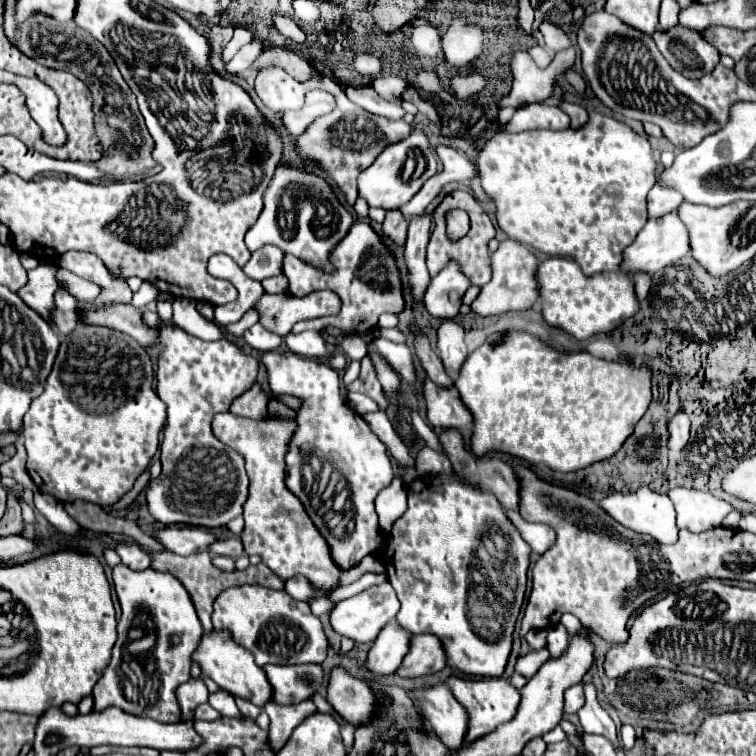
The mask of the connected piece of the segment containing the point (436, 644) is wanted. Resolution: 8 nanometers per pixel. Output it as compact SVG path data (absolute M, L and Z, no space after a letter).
M422 634L414 636L410 644L410 654L406 654L398 676L402 678L418 678L424 674L438 672L446 666L446 652L438 636Z

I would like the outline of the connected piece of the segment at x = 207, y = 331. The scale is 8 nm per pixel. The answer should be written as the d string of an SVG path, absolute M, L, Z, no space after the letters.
M175 298L172 303L174 324L204 341L216 341L226 338L217 325L206 321L198 314L196 304L196 300Z

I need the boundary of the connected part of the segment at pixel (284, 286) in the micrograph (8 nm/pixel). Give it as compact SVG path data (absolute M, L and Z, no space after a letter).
M280 274L280 276L276 276L276 278L262 280L262 288L264 288L264 292L278 294L278 292L286 292L286 290L288 290L288 282L286 282L286 278Z

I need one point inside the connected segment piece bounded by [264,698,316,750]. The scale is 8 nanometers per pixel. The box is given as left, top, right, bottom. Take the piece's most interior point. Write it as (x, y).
(283, 719)

